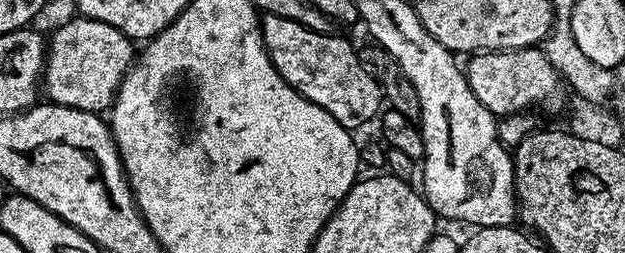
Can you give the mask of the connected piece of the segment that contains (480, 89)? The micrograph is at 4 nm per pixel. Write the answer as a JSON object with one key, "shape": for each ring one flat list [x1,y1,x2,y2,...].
{"shape":[[544,48,507,49,503,53,474,53,468,58,469,66,464,66,465,78,469,80,471,91,498,119,513,113,533,111,536,105,545,109,557,109,566,104,567,89,561,74,551,67]]}

